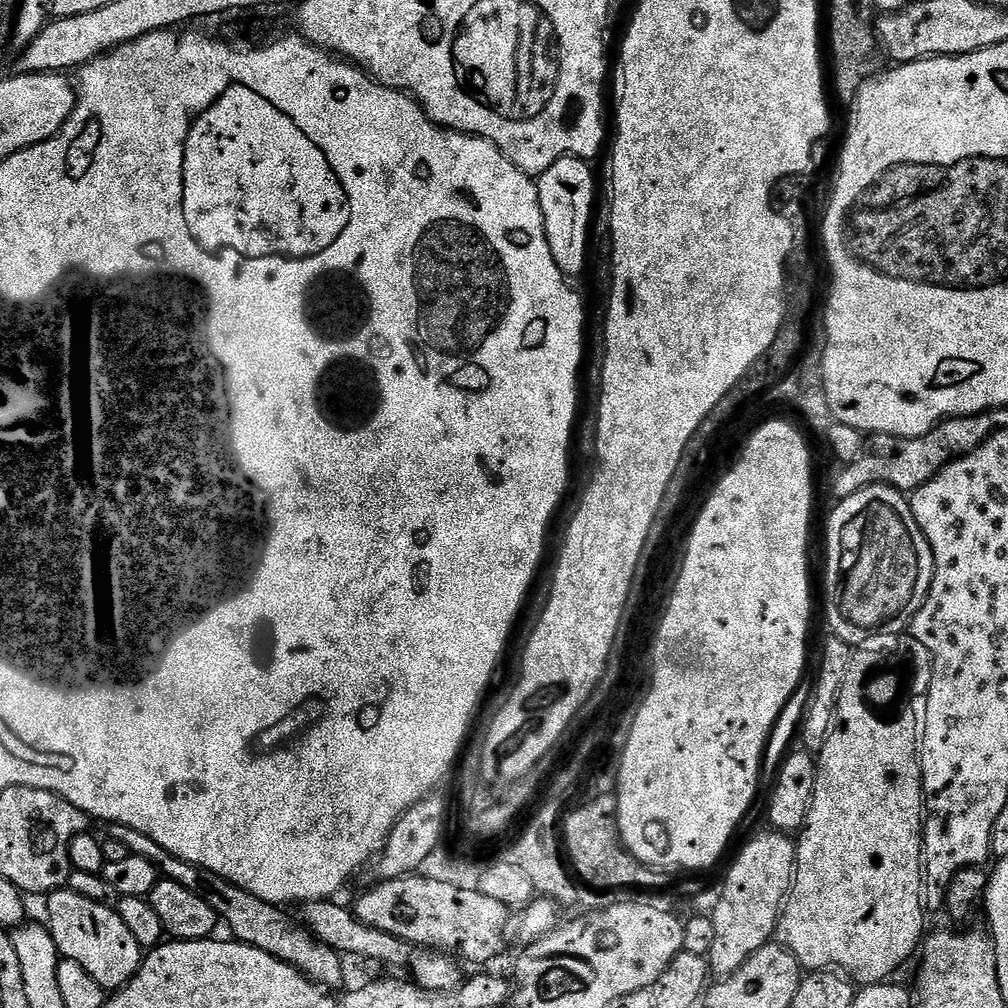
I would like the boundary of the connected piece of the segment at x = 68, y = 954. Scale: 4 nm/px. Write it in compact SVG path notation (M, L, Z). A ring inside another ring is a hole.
M67 886L47 893L47 900L46 927L63 959L78 962L78 966L82 966L82 970L86 970L86 974L90 974L90 978L105 990L122 989L135 978L146 952L134 942L134 934L130 934L116 908L82 898L82 894L74 894Z

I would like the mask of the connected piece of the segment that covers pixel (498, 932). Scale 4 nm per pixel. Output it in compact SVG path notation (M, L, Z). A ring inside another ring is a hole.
M415 874L376 882L373 888L366 889L357 898L354 913L365 926L402 938L410 945L428 944L424 946L445 954L461 952L472 964L488 964L491 960L498 959L504 952L510 908L478 891L460 890L450 886L449 883L434 881L432 878Z

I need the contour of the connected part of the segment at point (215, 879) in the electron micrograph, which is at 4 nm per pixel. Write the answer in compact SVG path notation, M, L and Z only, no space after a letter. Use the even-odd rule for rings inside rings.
M105 823L103 828L105 832L103 835L107 839L122 842L126 845L129 854L149 860L163 879L178 882L178 886L186 886L186 890L198 894L198 898L202 898L202 902L206 902L206 906L213 908L223 923L224 920L228 923L229 930L233 932L229 933L239 943L249 944L258 950L266 950L266 954L294 966L325 990L336 990L332 988L338 987L343 982L344 964L342 961L344 960L341 953L318 940L307 927L301 926L295 920L296 925L284 913L287 911L283 907L262 902L262 898L254 898L254 894L242 890L242 886L234 886L234 882L230 882L210 870L199 868L190 862L182 862L182 858L174 858L166 850L162 850L162 846L158 846L158 842L154 842L154 838L146 838L146 834L142 834L138 830L130 830L130 826Z

